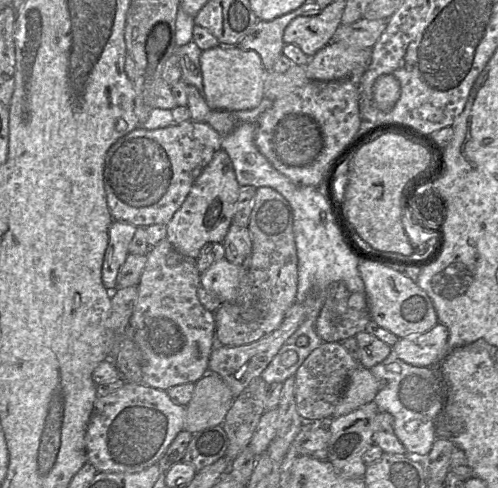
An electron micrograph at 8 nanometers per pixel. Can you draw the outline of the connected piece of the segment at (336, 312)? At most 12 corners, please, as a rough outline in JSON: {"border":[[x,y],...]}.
{"border":[[365,292],[325,302],[315,331],[341,342],[370,321]]}

